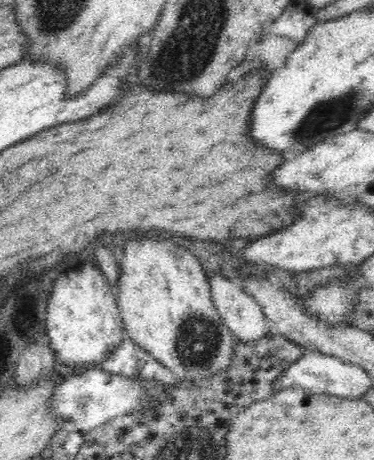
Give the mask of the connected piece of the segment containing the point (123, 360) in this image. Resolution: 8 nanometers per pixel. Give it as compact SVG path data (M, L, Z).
M126 333L119 347L109 353L98 367L103 368L109 374L121 376L137 376L143 369L143 365L149 361L149 353L139 347Z

